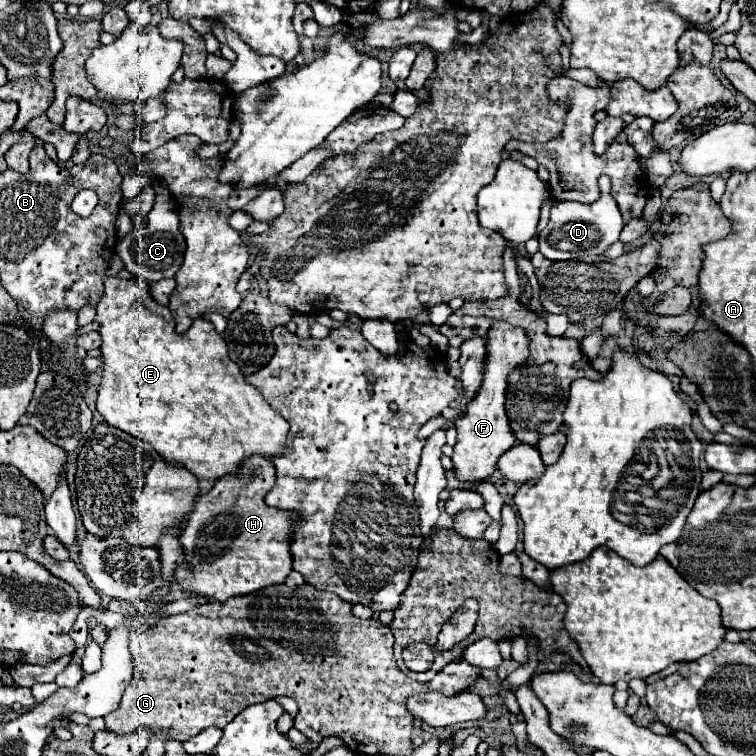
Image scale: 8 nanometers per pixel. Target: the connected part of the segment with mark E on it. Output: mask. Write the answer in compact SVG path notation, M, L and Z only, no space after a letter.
M108 278L104 282L104 296L96 306L96 320L102 334L104 376L98 390L96 410L106 424L116 426L140 440L152 444L152 448L172 464L190 470L196 478L218 480L226 474L236 474L240 466L254 454L264 458L282 456L286 450L286 438L290 424L272 410L260 392L250 386L240 368L228 358L228 346L224 338L214 330L206 318L196 318L186 334L174 332L174 318L166 306L152 300L148 288L138 280Z

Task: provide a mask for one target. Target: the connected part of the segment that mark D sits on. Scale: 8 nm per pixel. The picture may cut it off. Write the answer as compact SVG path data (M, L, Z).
M602 194L592 204L580 202L554 202L548 226L538 234L540 252L548 260L580 260L590 254L602 254L612 242L618 240L624 228L622 214L610 194Z

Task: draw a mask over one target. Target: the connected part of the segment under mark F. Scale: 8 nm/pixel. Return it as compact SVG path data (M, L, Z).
M494 322L488 332L486 350L488 350L488 358L486 358L486 372L484 372L482 388L478 390L476 398L468 404L466 414L460 420L456 420L458 442L454 446L454 454L452 454L454 476L460 482L472 482L472 484L488 480L496 470L498 458L516 444L516 438L510 430L508 416L504 410L506 384L508 384L506 378L516 366L526 362L528 336L522 330L508 326L508 322Z

